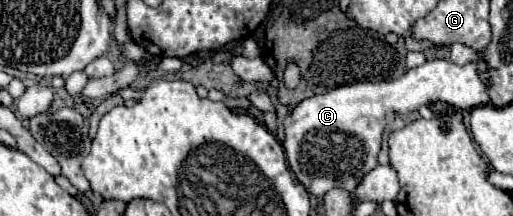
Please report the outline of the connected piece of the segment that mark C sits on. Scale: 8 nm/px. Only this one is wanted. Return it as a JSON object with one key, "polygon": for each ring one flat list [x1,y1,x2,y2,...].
{"polygon":[[435,58,435,60,427,60,419,68,411,68,409,72,405,72,401,78,397,78,393,82,345,84,335,90,329,90,327,94,307,98,307,100,299,102,285,120,283,148,285,148,287,160,289,160,289,168,295,172,297,180,315,196,323,196,327,190,331,190,335,186,345,188,349,194,353,194,353,188,361,182,363,174,367,174,369,170,373,170,377,166,377,152,379,152,379,144,381,144,383,126,387,122,391,122,395,118,395,114,407,114,407,112,417,110,423,104,431,104,437,100,447,102,447,104,455,106,457,110,473,110,475,106,487,104,491,100,489,98,491,82,483,82,483,78,479,76,481,72,487,72,487,70,489,70,489,64,483,58,479,58,479,62,467,62,463,66,459,66,451,60]]}

